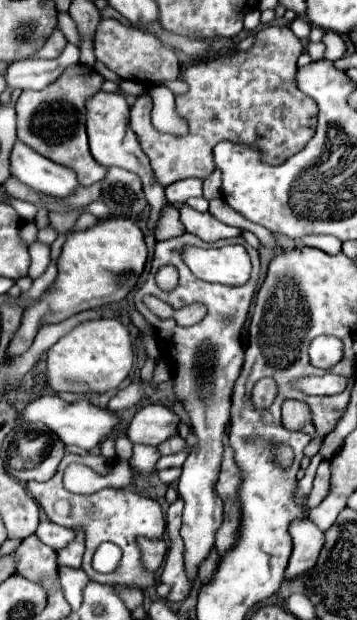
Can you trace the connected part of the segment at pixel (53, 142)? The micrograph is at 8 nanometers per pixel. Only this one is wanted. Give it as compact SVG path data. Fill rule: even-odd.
M83 64L65 68L65 72L43 90L23 90L17 100L17 138L41 156L75 170L81 186L91 186L105 176L105 166L97 164L89 152L85 132L85 102L101 90L105 78Z

